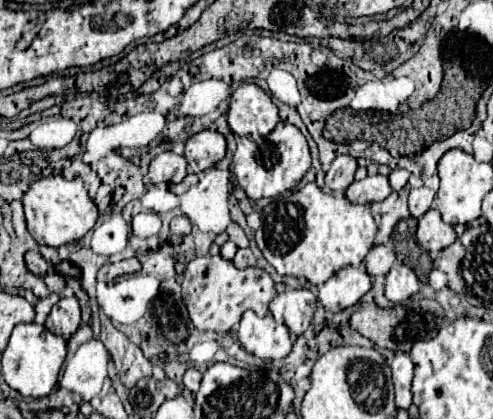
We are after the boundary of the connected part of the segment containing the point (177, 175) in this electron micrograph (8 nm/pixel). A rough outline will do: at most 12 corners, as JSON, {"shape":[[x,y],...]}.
{"shape":[[162,152],[150,162],[152,184],[178,184],[186,158]]}

